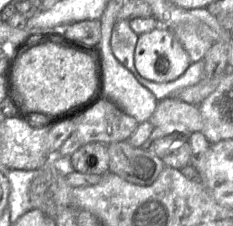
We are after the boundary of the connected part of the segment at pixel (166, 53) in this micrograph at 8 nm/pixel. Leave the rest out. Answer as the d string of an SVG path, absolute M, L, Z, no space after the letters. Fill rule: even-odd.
M159 25L139 35L134 64L143 78L156 83L167 83L179 78L192 63L172 30Z

